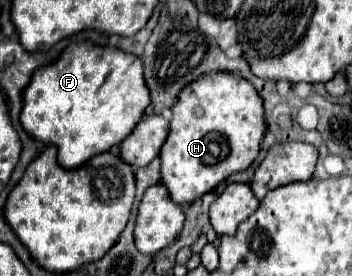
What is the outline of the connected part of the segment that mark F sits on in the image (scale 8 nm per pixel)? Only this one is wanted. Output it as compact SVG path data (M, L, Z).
M81 42L81 44L69 46L61 54L59 62L37 68L37 74L33 74L23 94L21 126L29 136L45 144L55 144L59 150L61 166L67 166L69 170L73 170L77 166L83 166L89 158L121 144L137 126L137 122L143 118L143 112L149 106L149 102L151 102L151 96L145 86L141 58L111 46L99 48L89 42Z

